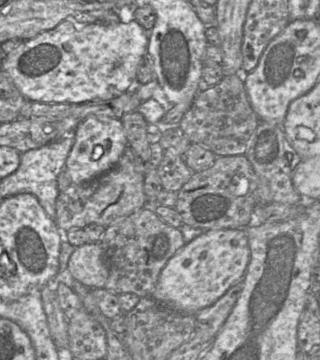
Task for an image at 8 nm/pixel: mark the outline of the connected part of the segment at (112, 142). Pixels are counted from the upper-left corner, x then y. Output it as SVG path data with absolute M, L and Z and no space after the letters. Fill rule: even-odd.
M90 115L81 121L75 130L74 144L68 155L65 170L74 184L87 183L114 167L127 146L127 136L121 119Z

